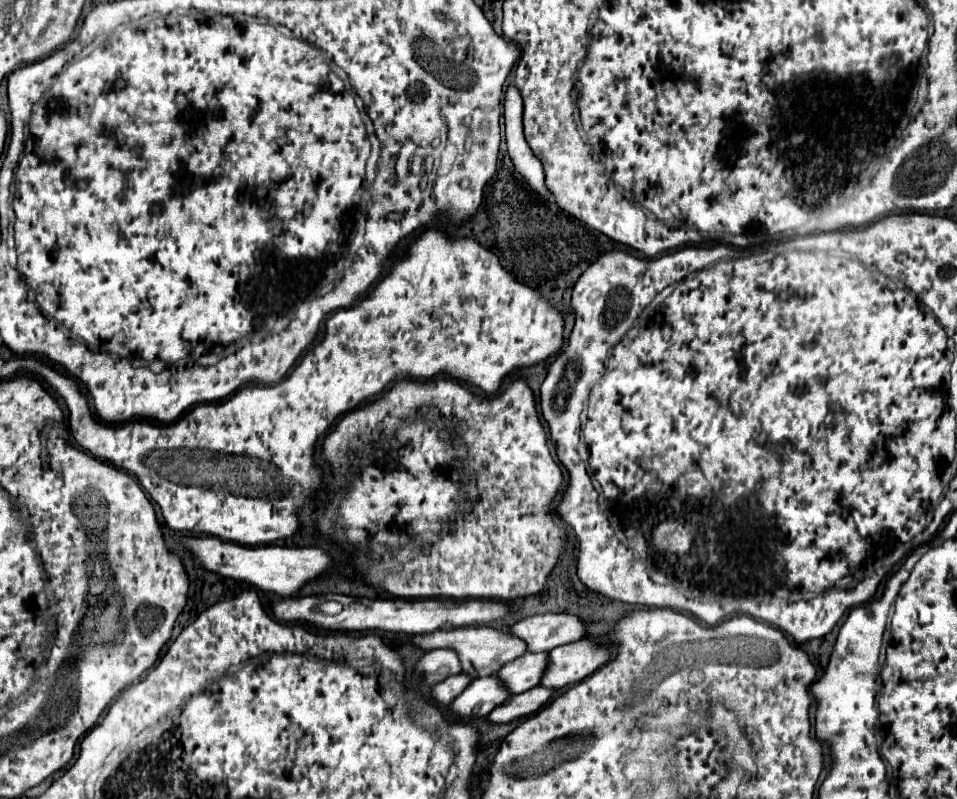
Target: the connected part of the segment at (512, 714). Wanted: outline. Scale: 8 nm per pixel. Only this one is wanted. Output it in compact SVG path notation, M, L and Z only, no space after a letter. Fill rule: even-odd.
M534 687L532 691L524 691L520 695L512 695L504 705L496 707L488 719L492 723L510 723L514 719L520 719L520 717L528 717L532 713L536 713L538 709L542 709L550 697L552 697L554 689L546 689L546 687Z

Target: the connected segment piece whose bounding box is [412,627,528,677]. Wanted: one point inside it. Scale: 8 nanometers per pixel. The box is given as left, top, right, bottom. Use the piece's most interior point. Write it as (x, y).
(482, 650)

